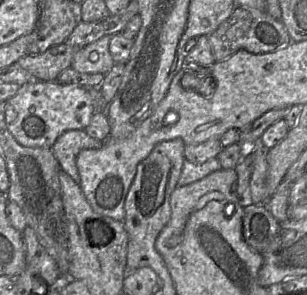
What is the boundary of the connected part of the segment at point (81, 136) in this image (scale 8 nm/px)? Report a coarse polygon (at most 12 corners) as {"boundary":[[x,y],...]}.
{"boundary":[[69,130],[51,150],[61,170],[79,183],[76,156],[102,141],[85,130]]}

